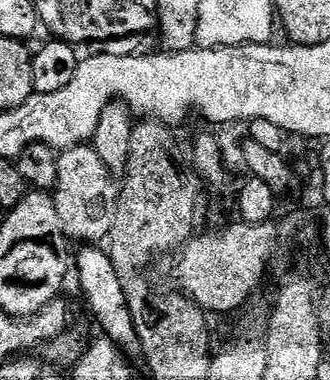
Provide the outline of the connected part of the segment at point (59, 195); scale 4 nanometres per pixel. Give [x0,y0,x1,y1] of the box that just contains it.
[52,143,120,246]

